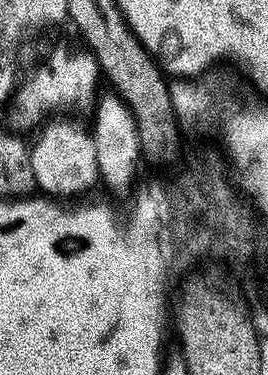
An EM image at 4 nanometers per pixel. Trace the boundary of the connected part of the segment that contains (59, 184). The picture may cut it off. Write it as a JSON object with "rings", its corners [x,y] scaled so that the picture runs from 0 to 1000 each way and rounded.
{"rings":[[[187,315],[138,344],[127,384],[108,387],[119,464],[134,464],[138,509],[187,528],[306,528],[373,472],[358,443],[358,379],[347,349],[291,315]]]}

